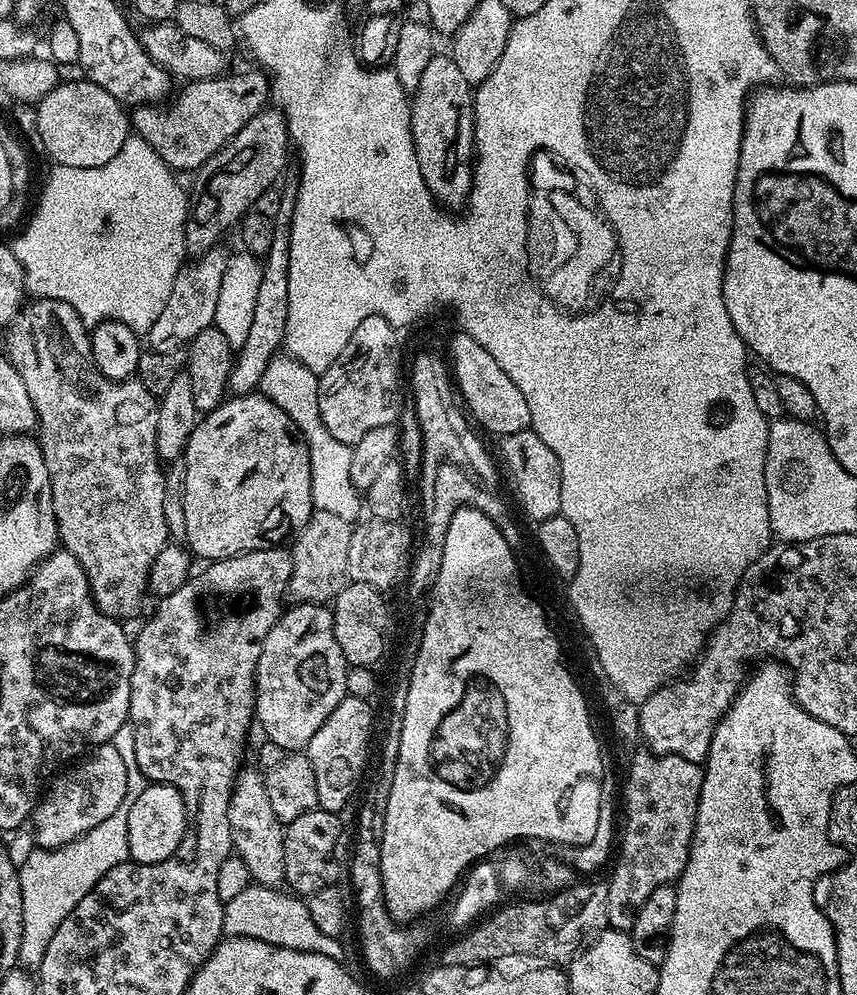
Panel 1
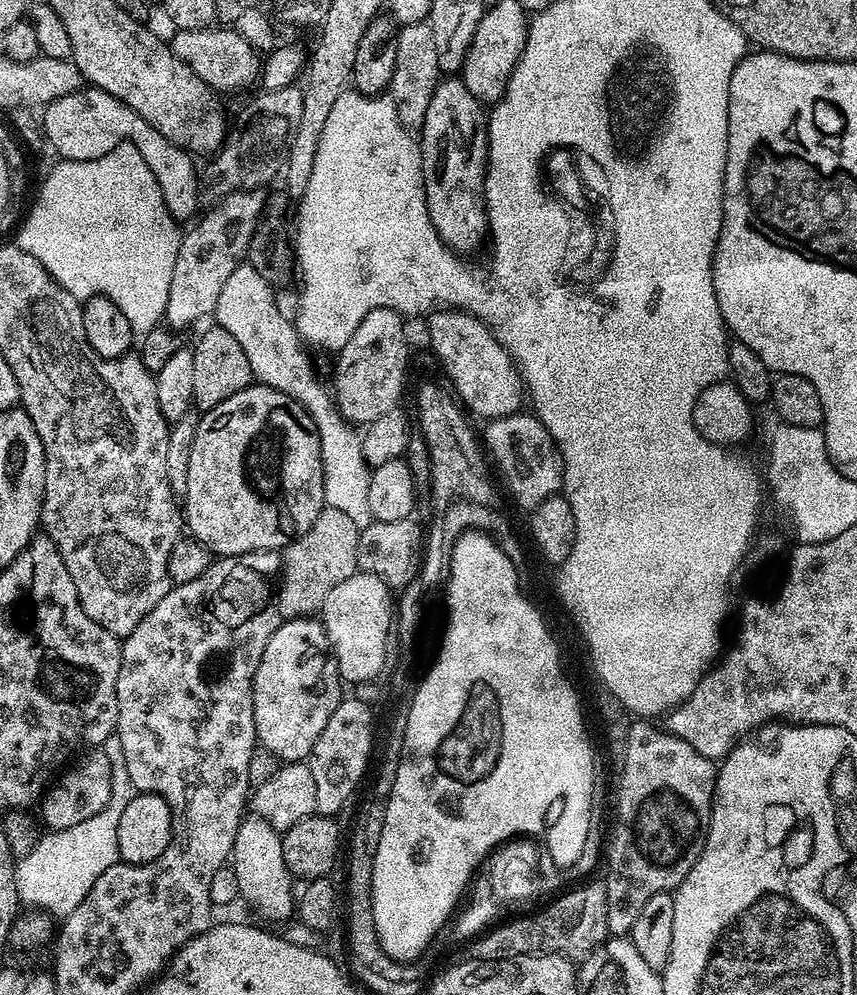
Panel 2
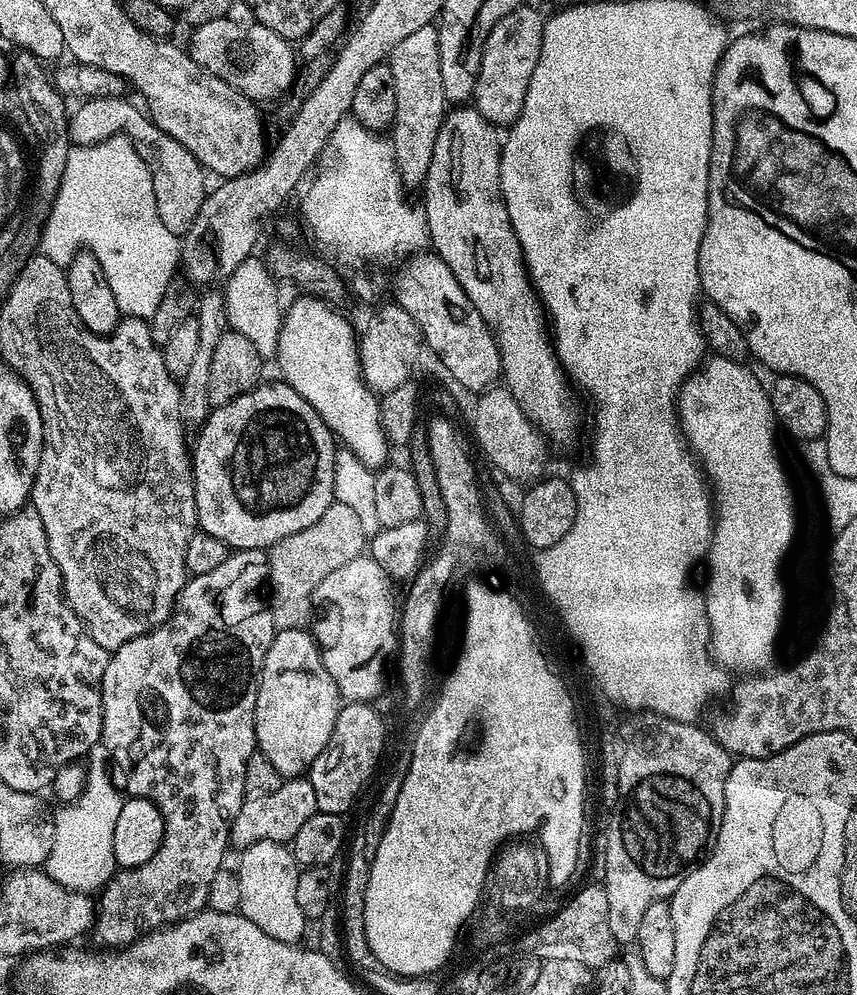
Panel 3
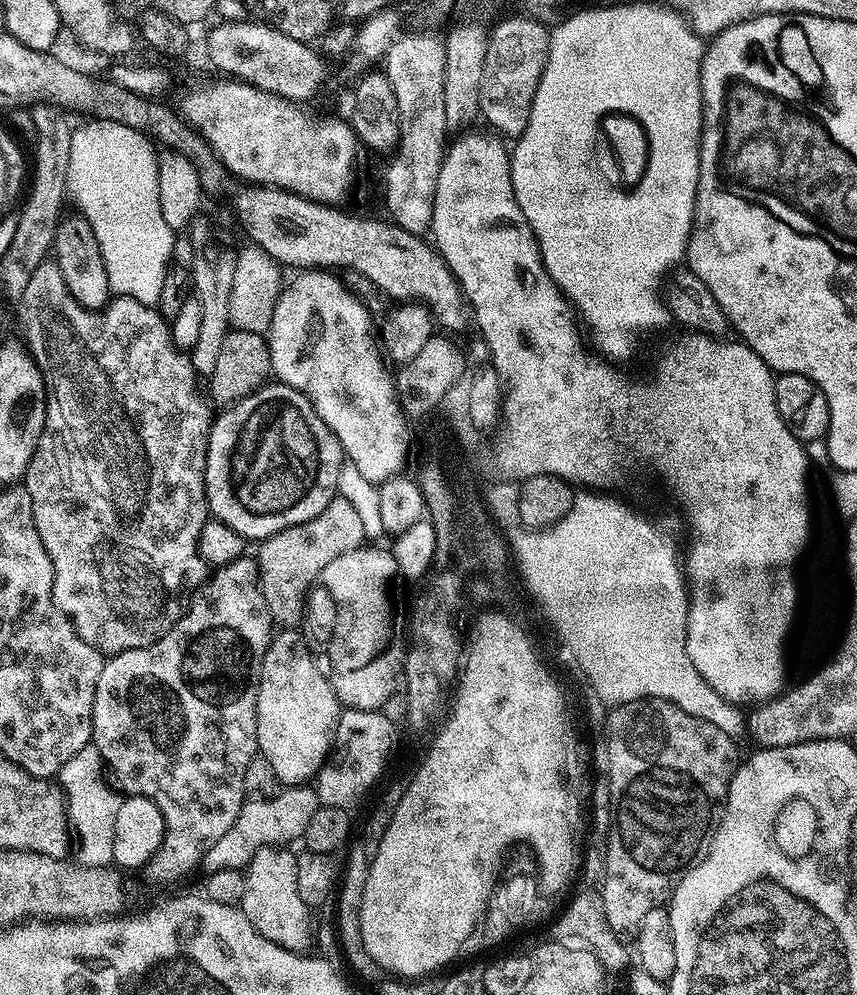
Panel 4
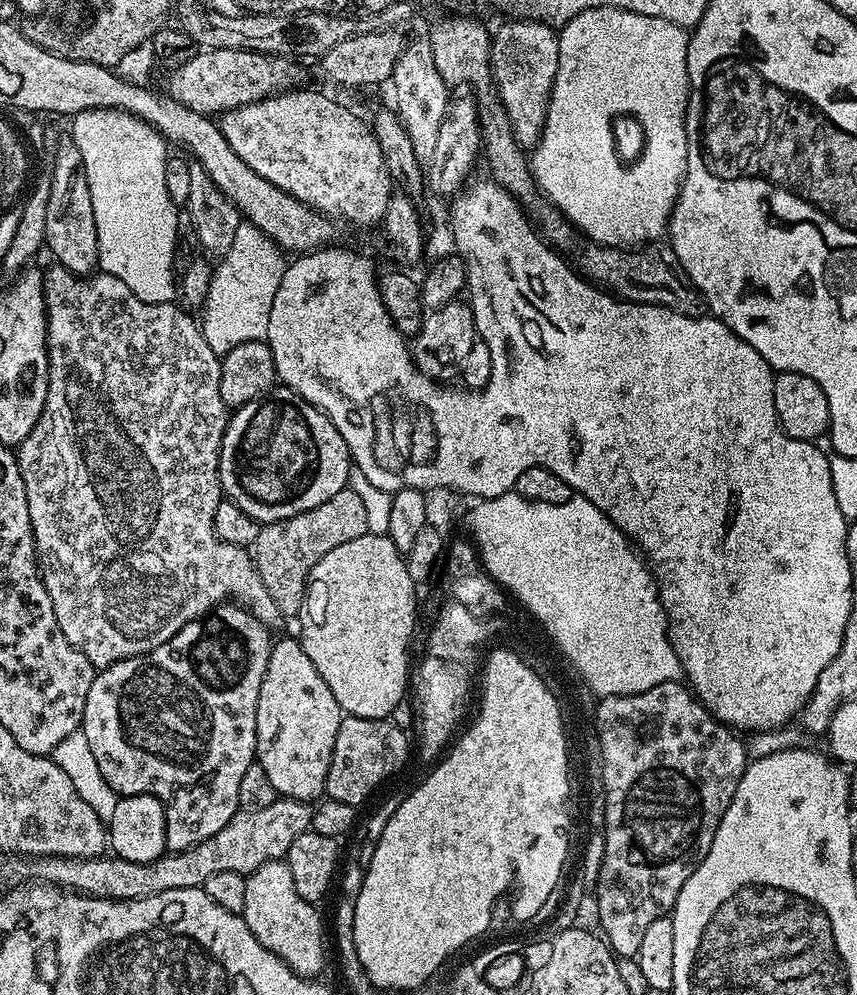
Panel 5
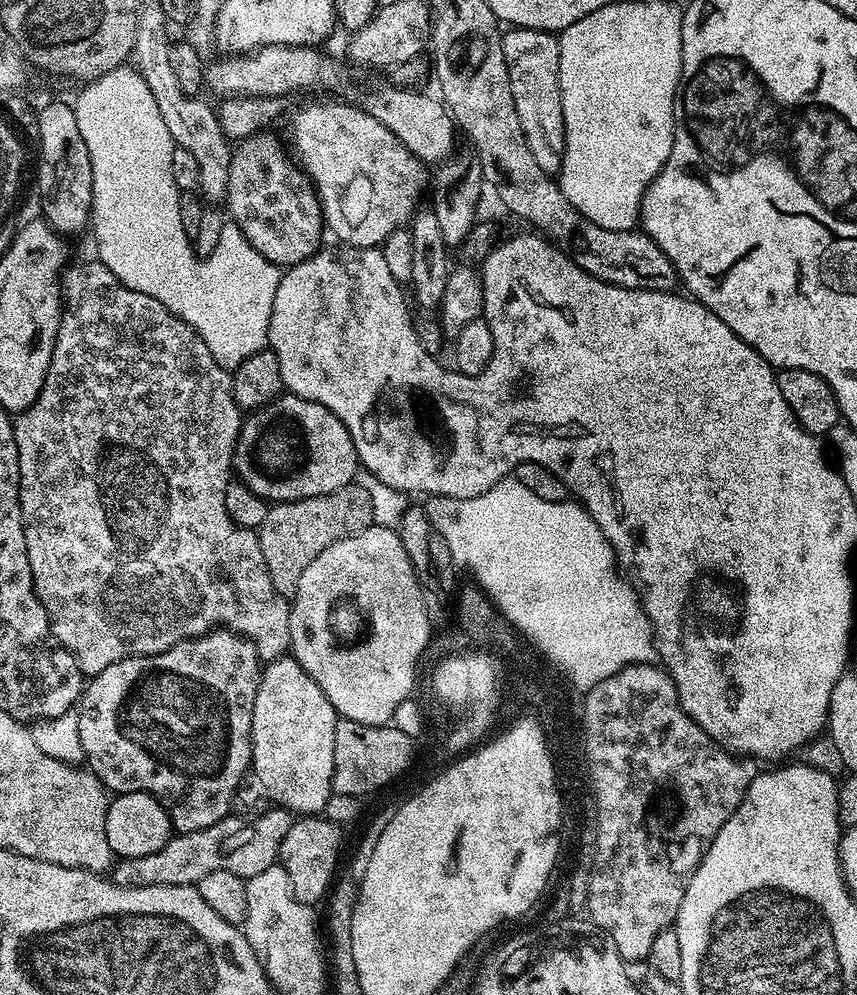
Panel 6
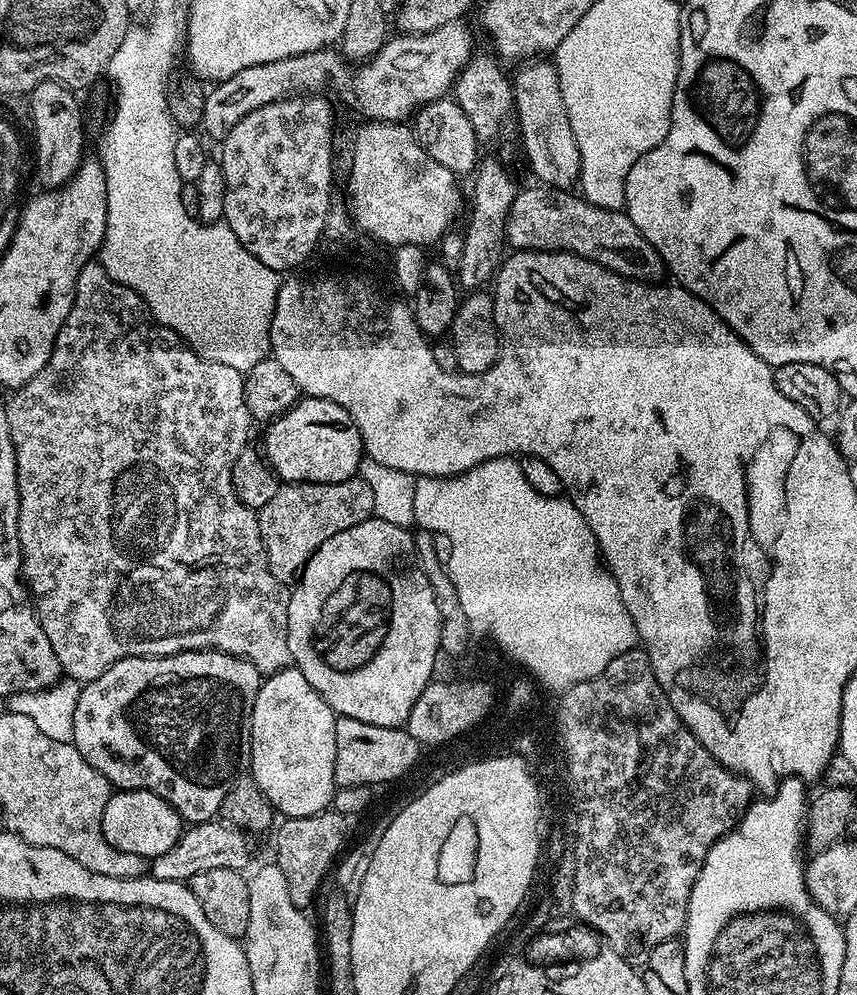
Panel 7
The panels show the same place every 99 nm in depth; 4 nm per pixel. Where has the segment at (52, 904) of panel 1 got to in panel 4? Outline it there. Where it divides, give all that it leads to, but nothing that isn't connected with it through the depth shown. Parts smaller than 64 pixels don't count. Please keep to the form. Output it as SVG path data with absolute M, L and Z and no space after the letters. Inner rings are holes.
M90 743L78 750L70 762L60 767L58 783L68 802L68 816L78 839L78 848L80 844L79 863L95 868L109 867L113 863L114 854L114 818L118 818L122 796L106 779L106 765L95 744Z

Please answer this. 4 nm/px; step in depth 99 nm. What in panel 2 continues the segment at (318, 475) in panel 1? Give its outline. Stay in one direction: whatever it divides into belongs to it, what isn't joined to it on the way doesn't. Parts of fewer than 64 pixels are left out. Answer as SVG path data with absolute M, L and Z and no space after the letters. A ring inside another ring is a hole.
M268 291L268 301L260 304L260 324L252 324L244 328L236 336L238 346L246 350L246 362L250 362L250 370L255 383L264 384L267 388L278 390L286 394L294 402L298 402L310 414L312 425L316 427L316 433L320 439L320 449L322 450L322 466L324 467L324 502L325 505L334 510L342 510L342 514L347 514L354 521L354 526L360 529L372 524L370 514L370 478L372 473L369 469L366 458L362 454L362 436L353 425L341 416L336 409L334 397L329 389L316 377L316 372L312 369L312 362L308 358L305 341L302 339L295 323L288 320L280 313L278 306L278 296L275 291Z

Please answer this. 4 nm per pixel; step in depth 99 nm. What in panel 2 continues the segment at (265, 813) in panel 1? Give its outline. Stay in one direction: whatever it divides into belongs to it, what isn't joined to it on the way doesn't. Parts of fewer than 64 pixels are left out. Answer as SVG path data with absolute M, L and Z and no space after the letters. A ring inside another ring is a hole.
M252 814L241 819L238 834L234 838L234 846L230 857L230 867L238 877L238 890L243 903L257 908L264 916L272 920L284 920L294 912L294 877L288 871L286 858L282 854L282 836L261 816Z

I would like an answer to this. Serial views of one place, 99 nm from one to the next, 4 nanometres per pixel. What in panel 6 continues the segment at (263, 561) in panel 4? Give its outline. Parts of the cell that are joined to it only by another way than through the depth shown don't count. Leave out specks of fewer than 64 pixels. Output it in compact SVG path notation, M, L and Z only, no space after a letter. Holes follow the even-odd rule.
M354 482L338 490L330 490L330 494L272 504L266 514L266 522L262 522L258 529L258 535L262 558L266 558L266 570L270 574L270 582L274 582L274 590L289 598L295 596L302 570L306 570L306 566L310 566L310 562L326 550L326 546L369 528L373 518L370 497L362 486Z

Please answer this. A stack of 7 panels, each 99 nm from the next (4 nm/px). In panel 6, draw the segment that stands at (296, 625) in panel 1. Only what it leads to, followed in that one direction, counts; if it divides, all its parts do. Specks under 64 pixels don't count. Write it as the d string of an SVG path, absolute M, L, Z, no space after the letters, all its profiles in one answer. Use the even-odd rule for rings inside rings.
M291 655L269 660L263 665L258 694L254 698L250 768L261 779L273 805L286 808L301 817L323 813L333 793L334 730L337 719L334 706L330 706L330 698L322 694L318 682L314 682L314 678L310 678L310 674L306 674L306 670L302 670L302 666Z

